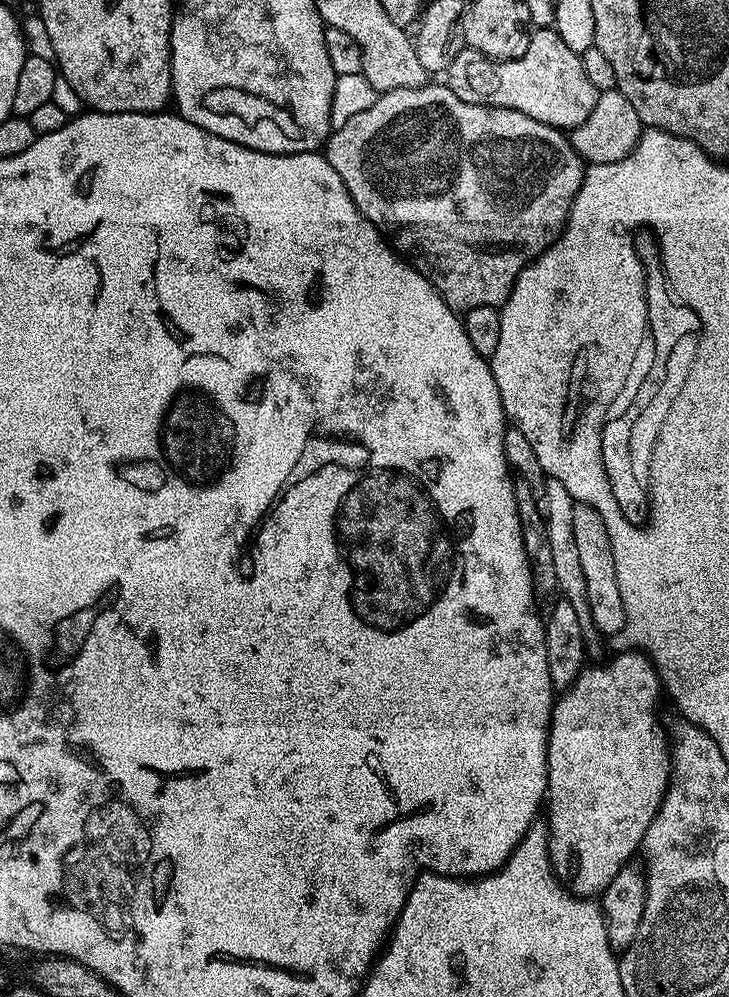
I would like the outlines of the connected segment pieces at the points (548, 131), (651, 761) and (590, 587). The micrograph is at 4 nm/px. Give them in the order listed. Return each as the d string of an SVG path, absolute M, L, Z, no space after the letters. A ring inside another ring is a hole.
M429 82L421 84L419 88L395 88L389 92L381 92L369 108L347 117L341 124L344 125L341 128L339 125L326 141L326 155L330 166L338 170L338 178L342 178L350 198L356 203L360 213L387 237L392 247L413 268L417 268L432 283L434 290L442 294L446 303L460 314L478 306L499 309L508 301L518 274L522 274L525 266L536 260L564 233L568 211L572 209L574 198L584 181L585 161L581 160L571 139L561 129L546 126L518 110L462 102L462 98L455 96L444 82Z
M631 651L614 657L609 664L600 664L597 668L585 667L578 679L567 690L555 697L552 705L552 724L548 727L548 791L546 793L548 857L560 883L575 896L599 897L606 890L606 886L610 886L610 882L614 882L614 874L629 867L631 860L628 859L640 852L640 843L644 841L644 835L650 822L654 822L654 814L658 814L658 810L662 806L662 798L668 789L668 778L672 775L670 740L666 735L666 728L664 732L663 726L660 725L659 714L656 713L656 707L660 704L660 696L662 700L660 673L656 671L656 665L643 651Z
M574 503L574 543L578 549L578 559L582 565L582 575L586 578L586 598L595 631L612 636L624 632L626 606L620 589L618 570L614 570L614 550L610 534L606 534L606 522L594 506Z

